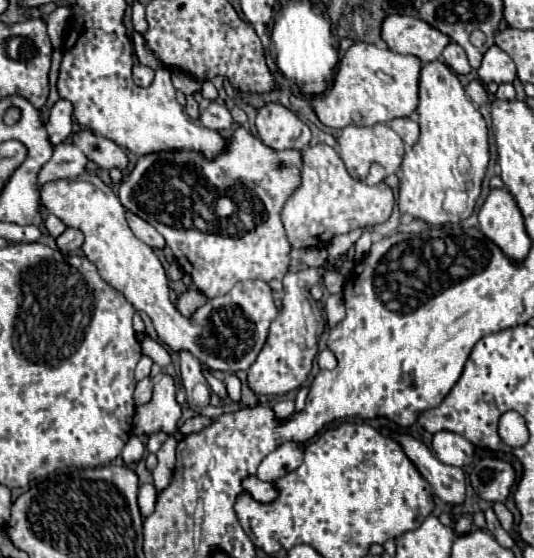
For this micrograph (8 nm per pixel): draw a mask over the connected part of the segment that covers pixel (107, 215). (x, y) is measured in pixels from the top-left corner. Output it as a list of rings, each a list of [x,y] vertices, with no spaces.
[[[85,173],[79,177],[82,179],[59,179],[59,181],[45,183],[41,187],[41,201],[49,209],[49,213],[59,217],[67,227],[75,227],[85,235],[81,249],[83,249],[85,257],[97,267],[99,275],[111,287],[115,287],[119,293],[123,293],[125,299],[137,311],[143,311],[151,317],[155,329],[159,331],[159,339],[165,345],[169,345],[171,349],[191,351],[207,369],[231,371],[231,373],[247,371],[251,367],[251,363],[257,359],[259,351],[263,349],[263,343],[267,341],[271,321],[275,319],[275,315],[279,315],[279,309],[275,307],[275,301],[273,301],[271,287],[265,281],[241,281],[225,297],[209,299],[203,307],[197,309],[197,315],[193,319],[185,319],[169,299],[169,281],[167,281],[167,275],[165,275],[165,269],[163,269],[159,257],[153,253],[153,249],[149,245],[139,241],[133,235],[133,231],[129,229],[129,225],[125,221],[125,207],[119,203],[119,197],[98,176]]]

